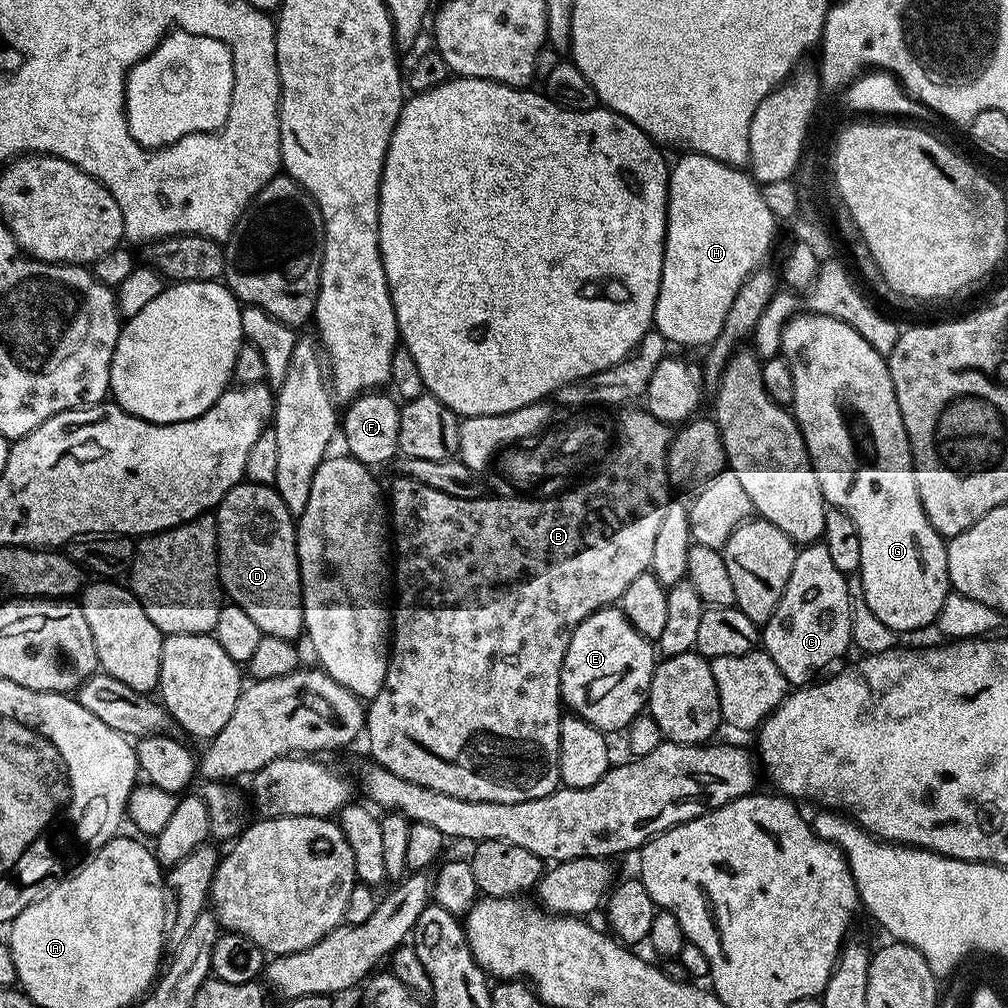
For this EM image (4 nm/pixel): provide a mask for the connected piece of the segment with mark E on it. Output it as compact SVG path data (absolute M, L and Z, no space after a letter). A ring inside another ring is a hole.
M619 607L603 608L582 621L570 638L570 646L562 662L560 699L571 715L580 716L587 724L605 734L616 732L619 728L627 729L632 721L645 711L650 682L657 663L658 652L653 641L638 634L638 630L634 630L634 626L624 617Z

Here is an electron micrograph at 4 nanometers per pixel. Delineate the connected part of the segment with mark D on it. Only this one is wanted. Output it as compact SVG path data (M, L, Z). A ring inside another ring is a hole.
M241 482L222 497L215 509L218 541L218 575L223 591L231 603L242 606L258 630L266 636L293 642L304 632L304 595L300 589L300 563L296 553L297 521L286 510L286 502L267 484Z

